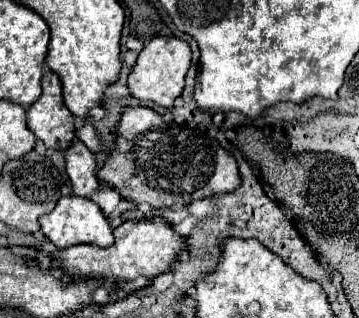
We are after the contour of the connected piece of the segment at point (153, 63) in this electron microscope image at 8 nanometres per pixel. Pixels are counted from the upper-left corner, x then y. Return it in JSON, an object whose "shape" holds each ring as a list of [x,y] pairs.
{"shape":[[[156,36],[152,38],[144,50],[140,52],[136,66],[132,68],[128,76],[128,88],[130,94],[138,100],[152,100],[158,106],[172,108],[174,100],[182,94],[184,90],[184,76],[190,68],[192,62],[192,50],[190,44],[176,38],[176,36]]]}

